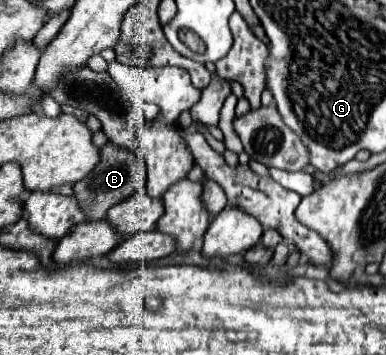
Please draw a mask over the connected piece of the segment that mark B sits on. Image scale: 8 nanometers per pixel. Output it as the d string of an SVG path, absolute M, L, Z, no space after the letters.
M106 142L100 152L102 152L102 160L94 168L94 172L90 172L86 178L82 178L80 182L74 184L74 196L80 204L80 208L86 212L88 220L104 220L106 212L114 204L126 200L132 192L136 192L138 188L142 188L146 184L146 162L138 154L118 148L110 142Z

